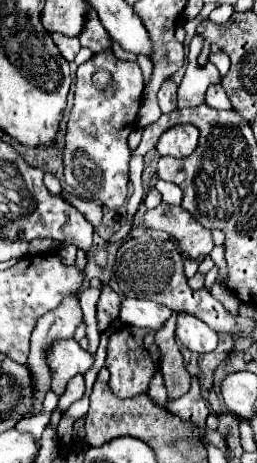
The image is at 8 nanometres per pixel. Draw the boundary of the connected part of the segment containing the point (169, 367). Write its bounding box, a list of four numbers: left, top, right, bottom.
[157,312,191,399]

